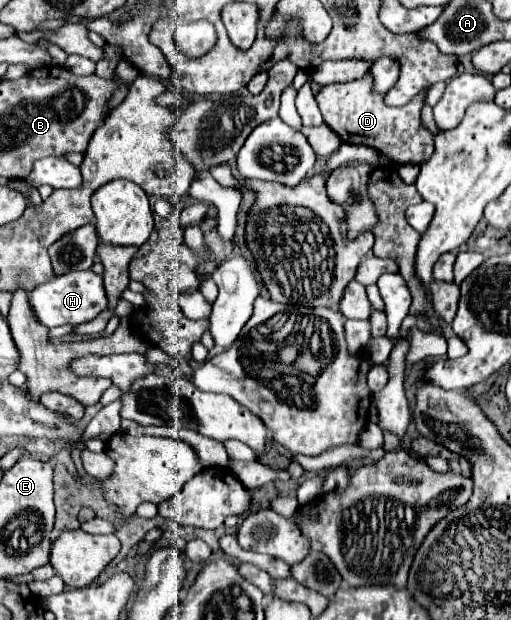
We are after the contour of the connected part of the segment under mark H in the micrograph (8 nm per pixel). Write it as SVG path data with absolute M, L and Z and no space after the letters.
M93 270L69 272L65 276L55 276L53 280L37 286L29 294L29 302L35 310L35 316L47 328L61 326L61 324L83 324L93 320L99 312L107 308L107 296L103 290L103 276L95 274Z

